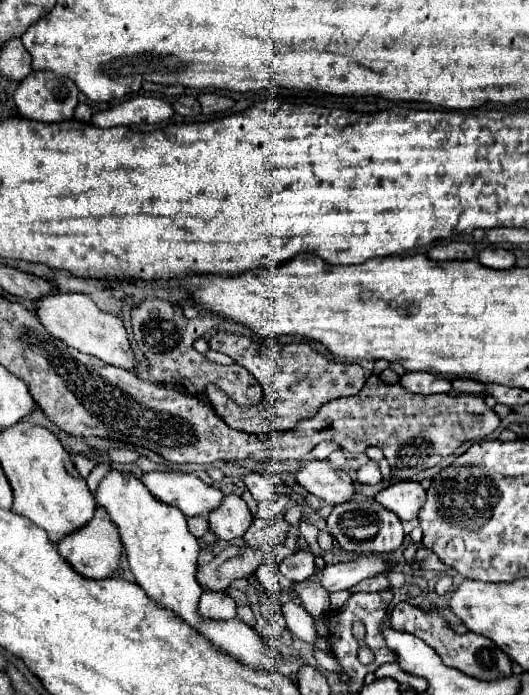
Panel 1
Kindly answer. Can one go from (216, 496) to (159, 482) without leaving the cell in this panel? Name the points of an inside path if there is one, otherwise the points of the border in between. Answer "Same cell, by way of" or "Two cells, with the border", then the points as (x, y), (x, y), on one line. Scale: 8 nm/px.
Same cell, by way of (183, 492)

